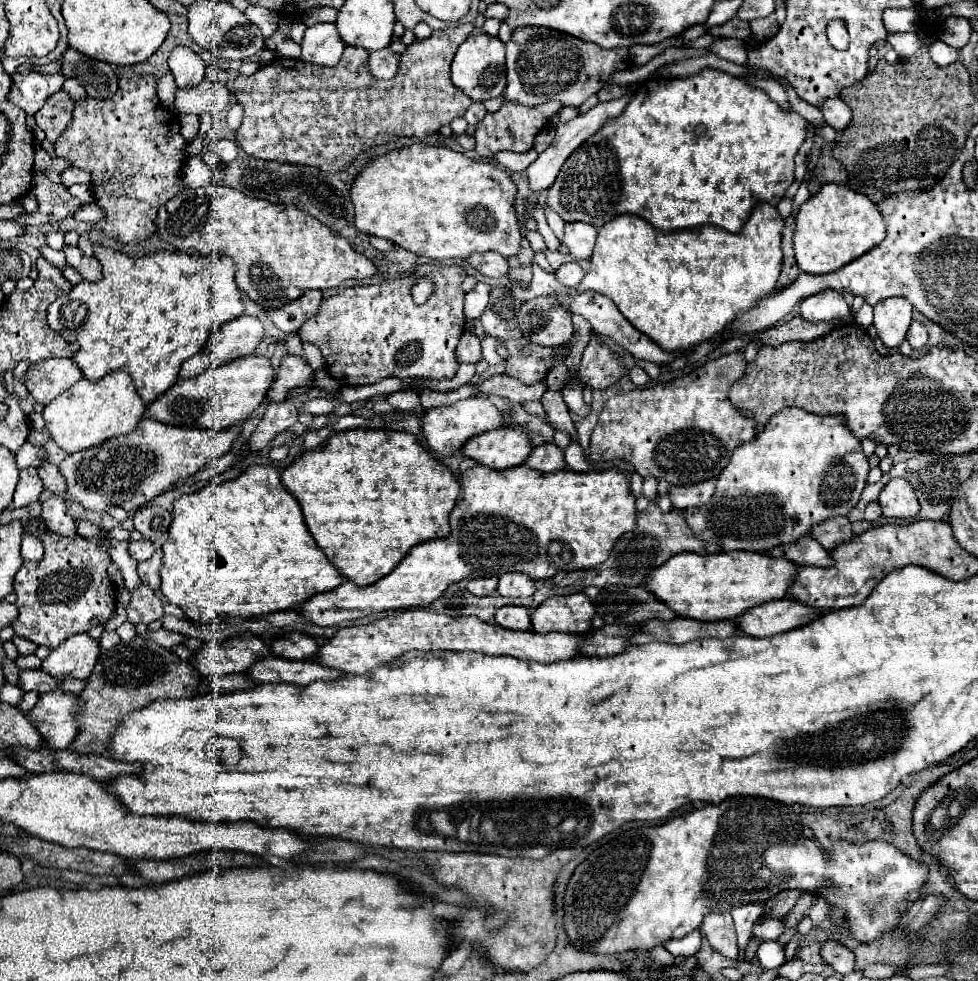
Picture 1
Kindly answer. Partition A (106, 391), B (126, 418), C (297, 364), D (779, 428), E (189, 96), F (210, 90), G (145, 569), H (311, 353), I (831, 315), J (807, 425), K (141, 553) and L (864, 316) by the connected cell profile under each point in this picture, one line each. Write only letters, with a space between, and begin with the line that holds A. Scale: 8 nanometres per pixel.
A B
C
D J
E F
G
H
I
K
L

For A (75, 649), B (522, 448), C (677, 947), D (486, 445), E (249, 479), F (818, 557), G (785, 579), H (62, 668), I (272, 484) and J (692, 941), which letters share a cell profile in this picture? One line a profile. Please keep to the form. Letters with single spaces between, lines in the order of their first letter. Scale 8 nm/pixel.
A H
B D
C J
E I
F
G

